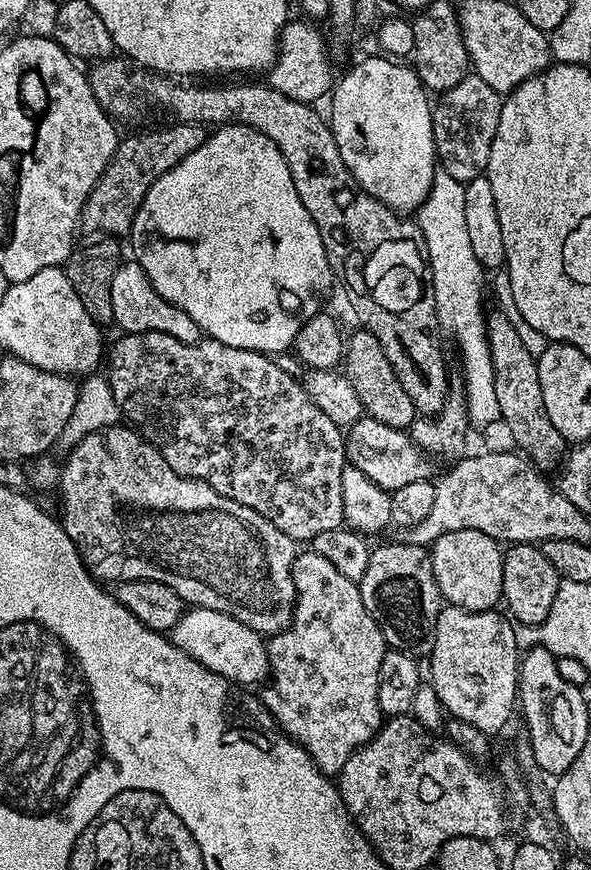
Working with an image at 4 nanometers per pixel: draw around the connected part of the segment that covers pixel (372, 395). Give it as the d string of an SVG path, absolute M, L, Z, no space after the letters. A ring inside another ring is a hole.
M358 328L355 331L352 336L347 337L342 361L342 368L350 386L356 391L367 415L394 429L409 429L418 416L410 396L402 389L402 384L394 374L393 367L390 366L378 340L364 329Z

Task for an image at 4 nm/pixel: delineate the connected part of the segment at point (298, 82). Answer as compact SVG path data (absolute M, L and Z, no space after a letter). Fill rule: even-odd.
M304 18L299 19L289 19L280 31L280 47L276 49L276 61L267 69L266 83L278 90L278 94L294 98L294 102L315 105L316 100L322 99L324 95L325 99L334 88L332 64L328 61L329 45L326 43L325 33L320 33L315 23Z

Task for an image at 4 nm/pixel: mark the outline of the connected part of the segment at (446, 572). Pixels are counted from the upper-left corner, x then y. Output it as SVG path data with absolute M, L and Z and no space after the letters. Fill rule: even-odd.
M450 530L450 534L442 534L430 546L432 569L438 582L441 597L451 607L465 608L471 612L490 612L501 603L502 566L504 552L501 541L490 538L490 534L482 534L482 530Z

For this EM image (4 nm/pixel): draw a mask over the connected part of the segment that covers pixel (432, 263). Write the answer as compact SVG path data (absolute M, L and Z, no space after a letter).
M443 170L437 171L430 194L422 201L414 219L420 225L424 239L424 251L428 258L428 270L432 274L432 289L436 303L436 317L440 319L441 329L452 335L456 348L460 351L460 364L464 367L464 397L468 399L468 419L473 425L488 424L499 417L498 402L494 394L494 366L490 358L488 331L484 325L486 307L484 308L484 276L485 268L474 258L474 250L470 247L470 237L466 231L466 194L464 185L458 183Z

